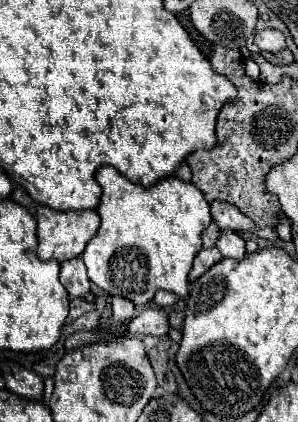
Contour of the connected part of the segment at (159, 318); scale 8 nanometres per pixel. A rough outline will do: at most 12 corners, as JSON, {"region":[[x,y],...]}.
{"region":[[145,308],[129,320],[131,334],[165,336],[163,308]]}

